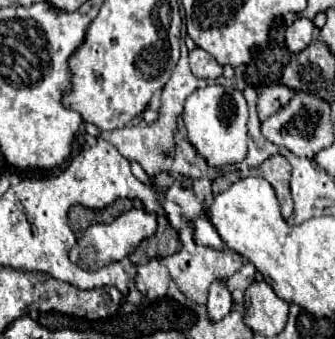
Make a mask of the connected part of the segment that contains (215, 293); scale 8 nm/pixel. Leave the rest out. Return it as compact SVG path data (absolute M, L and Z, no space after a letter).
M215 281L209 289L209 299L207 299L207 315L211 321L221 321L233 307L231 293L223 285L223 281Z

